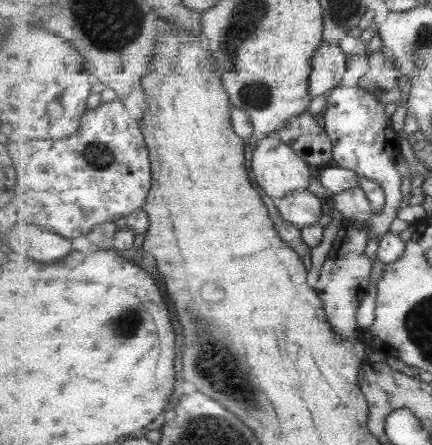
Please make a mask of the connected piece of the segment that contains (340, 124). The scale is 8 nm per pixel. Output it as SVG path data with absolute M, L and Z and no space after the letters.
M357 83L354 86L340 84L334 91L328 93L327 105L321 114L321 120L333 139L333 159L336 164L344 169L356 172L361 177L366 177L378 182L385 192L386 205L371 220L371 235L369 239L382 237L382 233L390 232L393 221L402 203L402 178L396 167L396 159L400 155L400 141L398 133L392 130L386 104Z

